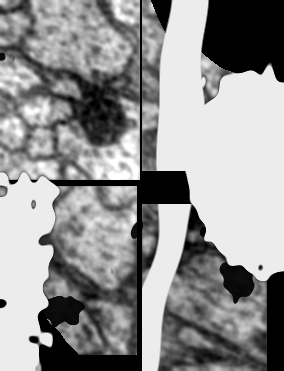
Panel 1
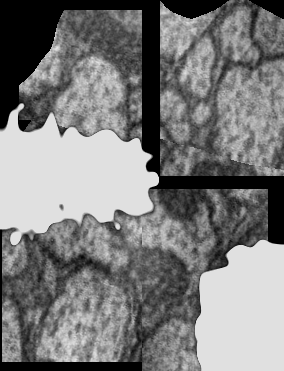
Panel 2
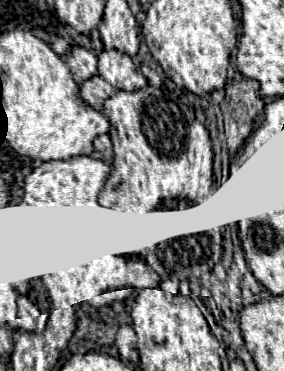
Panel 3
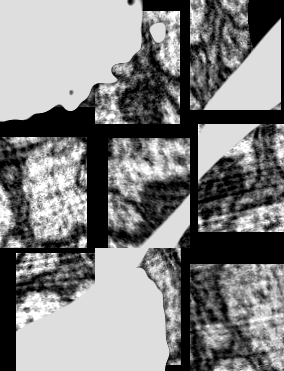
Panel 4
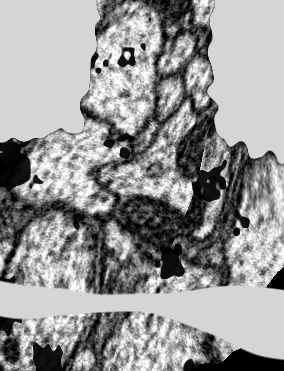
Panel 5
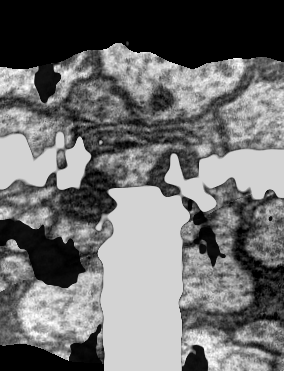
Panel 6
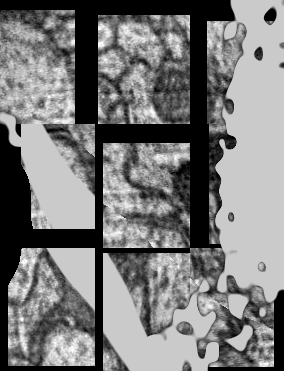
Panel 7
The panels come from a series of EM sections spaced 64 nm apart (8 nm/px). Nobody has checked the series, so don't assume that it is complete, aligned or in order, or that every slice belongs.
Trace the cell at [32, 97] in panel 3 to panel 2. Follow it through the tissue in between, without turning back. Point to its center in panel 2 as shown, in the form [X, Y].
[88, 127]

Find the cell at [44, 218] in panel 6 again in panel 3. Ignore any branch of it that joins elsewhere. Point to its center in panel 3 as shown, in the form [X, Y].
[116, 67]

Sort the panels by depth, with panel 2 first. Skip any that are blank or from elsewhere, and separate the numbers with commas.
2, 4, 5, 1, 7, 6, 3

